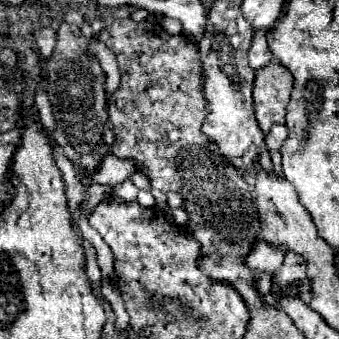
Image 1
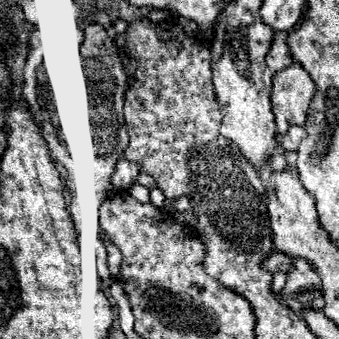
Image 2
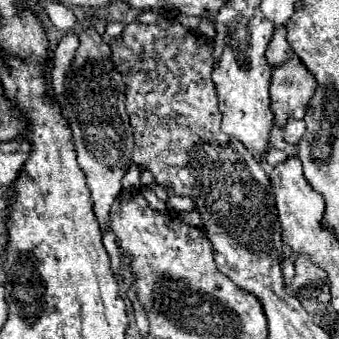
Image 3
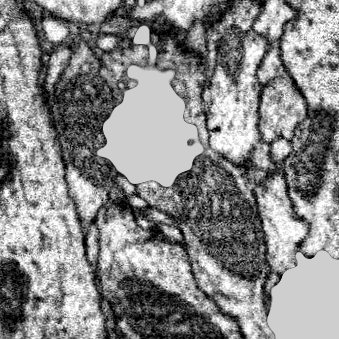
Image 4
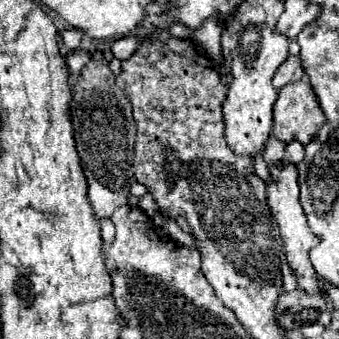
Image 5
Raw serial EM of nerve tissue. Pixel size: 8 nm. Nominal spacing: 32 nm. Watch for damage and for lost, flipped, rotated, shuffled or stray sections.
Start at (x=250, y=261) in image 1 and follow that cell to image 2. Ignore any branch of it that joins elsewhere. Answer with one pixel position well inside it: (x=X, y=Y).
(x=279, y=261)

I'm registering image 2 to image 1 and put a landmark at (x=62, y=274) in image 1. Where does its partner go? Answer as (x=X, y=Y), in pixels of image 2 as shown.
(x=59, y=275)

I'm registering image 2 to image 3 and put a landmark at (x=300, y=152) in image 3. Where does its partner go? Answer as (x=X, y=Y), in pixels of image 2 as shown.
(x=297, y=156)

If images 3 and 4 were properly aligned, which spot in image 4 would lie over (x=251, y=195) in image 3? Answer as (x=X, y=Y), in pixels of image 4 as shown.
(x=236, y=214)

